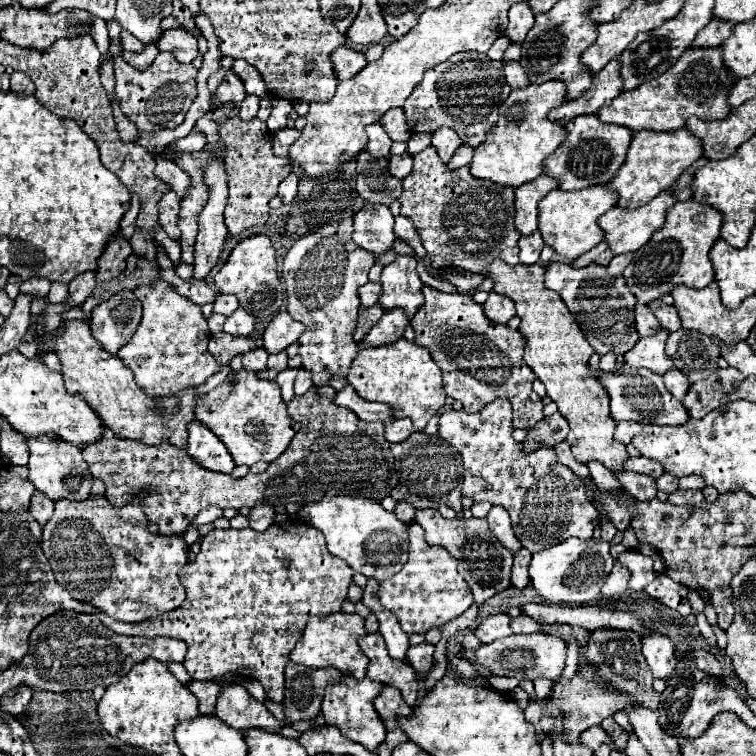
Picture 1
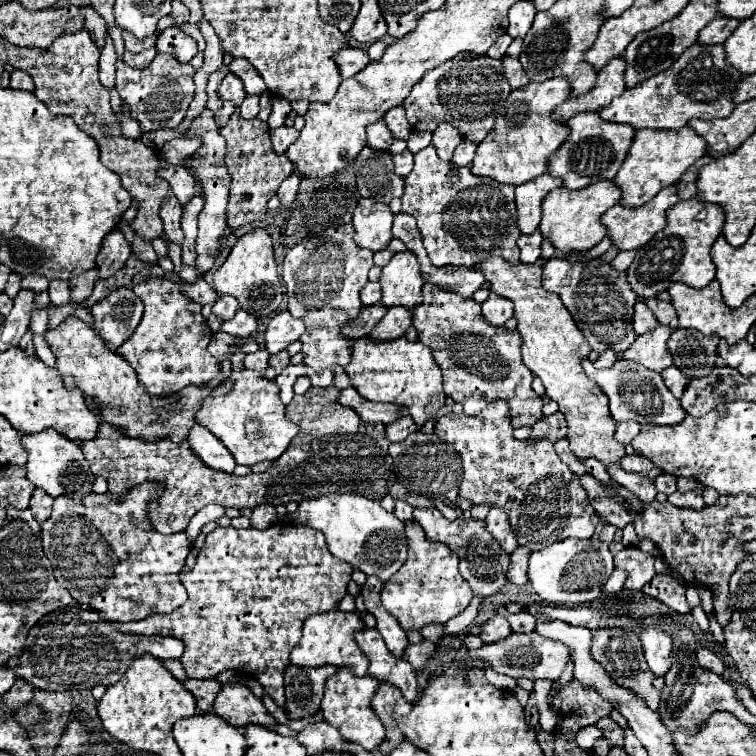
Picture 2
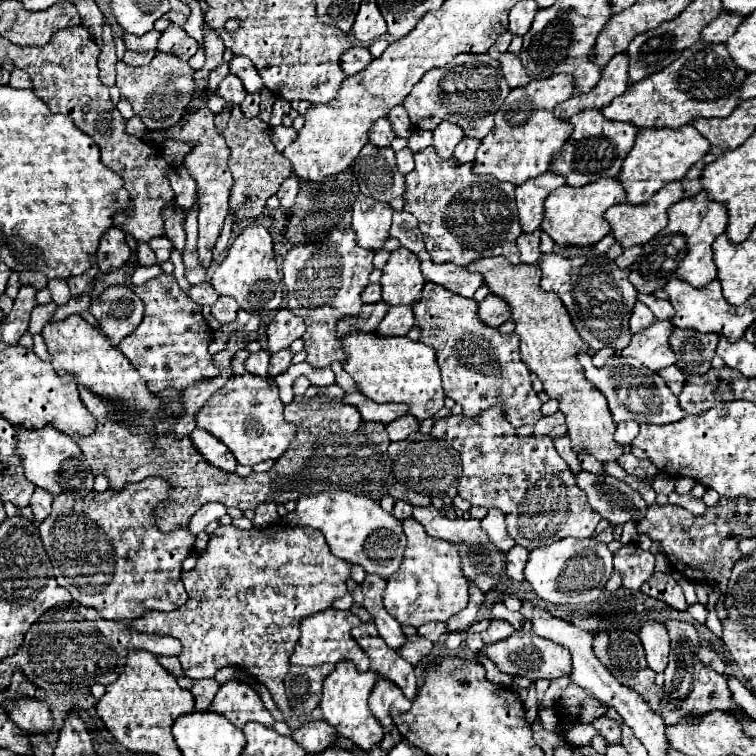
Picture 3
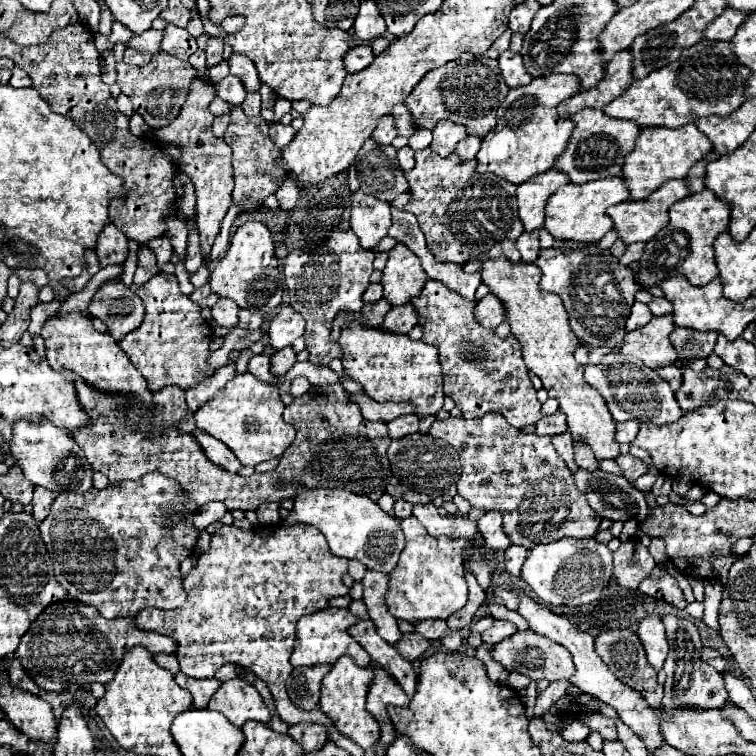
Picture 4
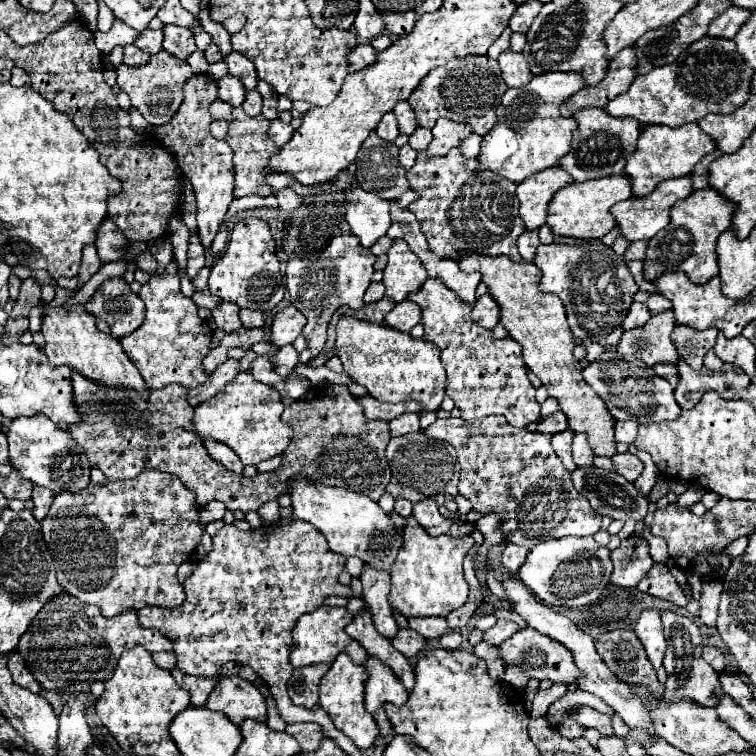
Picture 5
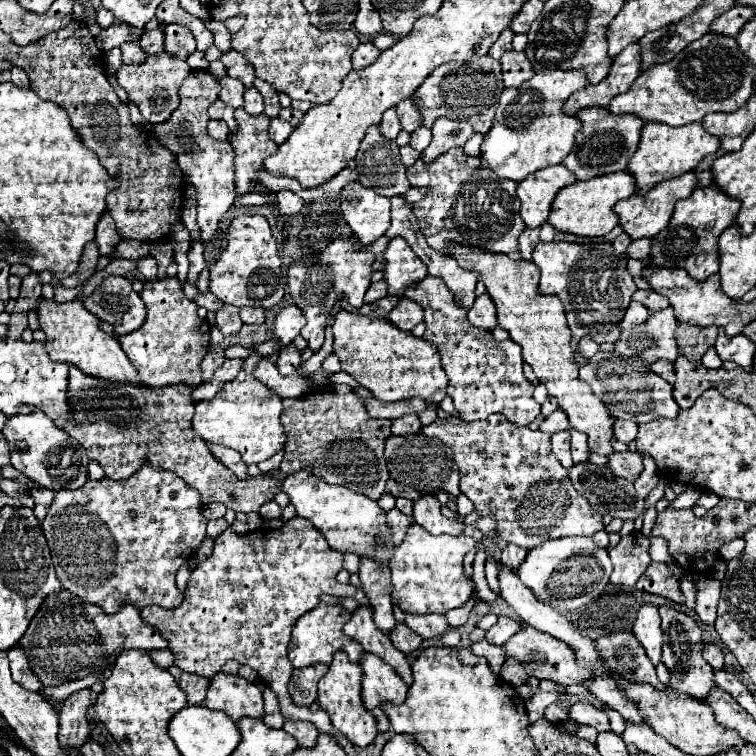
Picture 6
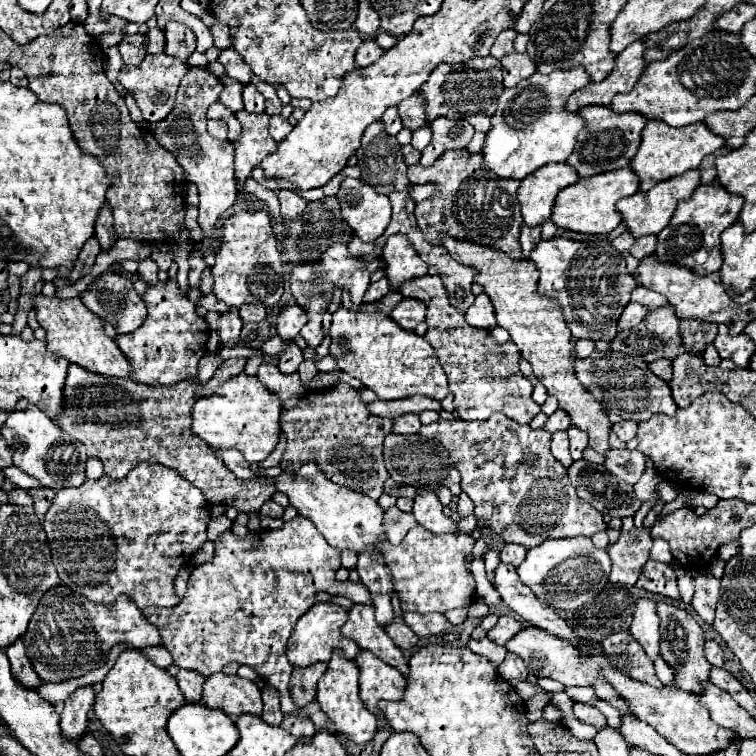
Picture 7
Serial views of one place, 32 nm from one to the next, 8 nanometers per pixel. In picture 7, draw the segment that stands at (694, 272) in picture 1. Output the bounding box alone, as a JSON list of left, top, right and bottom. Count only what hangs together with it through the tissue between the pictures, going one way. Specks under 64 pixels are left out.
[654,184,742,276]

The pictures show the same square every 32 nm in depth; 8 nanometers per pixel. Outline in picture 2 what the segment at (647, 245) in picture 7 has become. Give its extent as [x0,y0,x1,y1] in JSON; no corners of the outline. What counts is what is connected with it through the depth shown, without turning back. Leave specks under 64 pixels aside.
[610,250,638,272]

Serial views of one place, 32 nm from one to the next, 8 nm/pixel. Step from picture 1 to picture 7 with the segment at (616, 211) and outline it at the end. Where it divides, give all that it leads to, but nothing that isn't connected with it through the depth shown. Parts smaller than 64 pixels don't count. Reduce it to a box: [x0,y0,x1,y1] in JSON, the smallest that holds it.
[616,170,700,238]

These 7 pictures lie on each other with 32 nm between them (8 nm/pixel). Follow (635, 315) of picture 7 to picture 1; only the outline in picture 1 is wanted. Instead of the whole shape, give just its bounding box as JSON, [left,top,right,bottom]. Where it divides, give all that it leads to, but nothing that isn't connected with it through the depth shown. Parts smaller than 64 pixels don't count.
[636,304,660,336]

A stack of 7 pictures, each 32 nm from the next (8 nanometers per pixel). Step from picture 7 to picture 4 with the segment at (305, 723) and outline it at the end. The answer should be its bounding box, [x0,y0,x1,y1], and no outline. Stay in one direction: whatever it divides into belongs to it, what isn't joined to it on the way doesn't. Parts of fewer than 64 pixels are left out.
[288,722,330,752]

